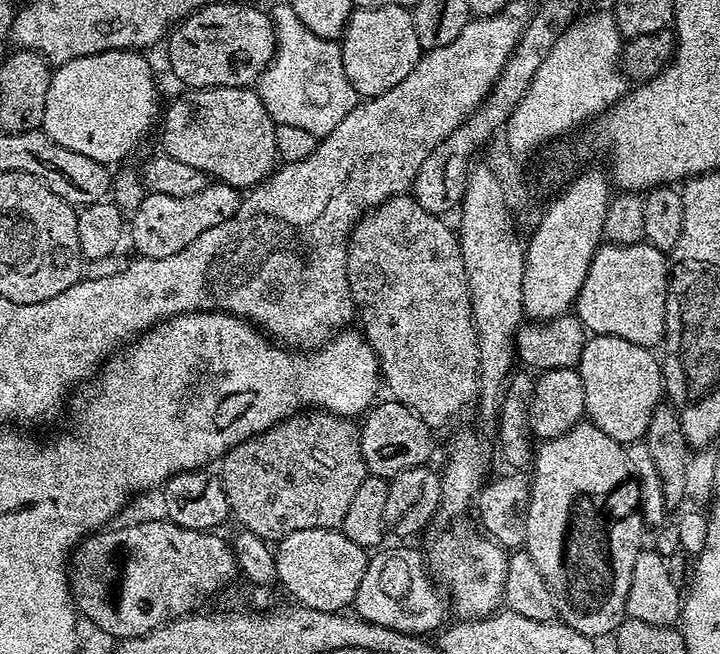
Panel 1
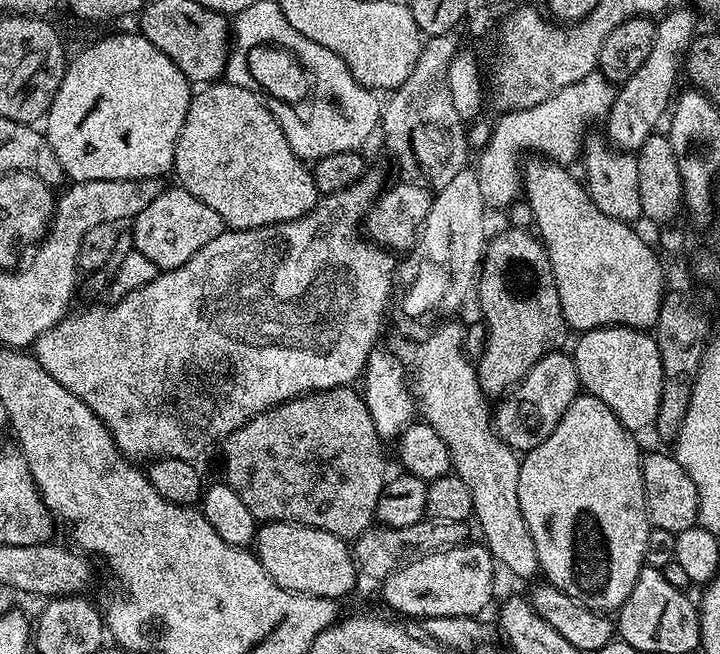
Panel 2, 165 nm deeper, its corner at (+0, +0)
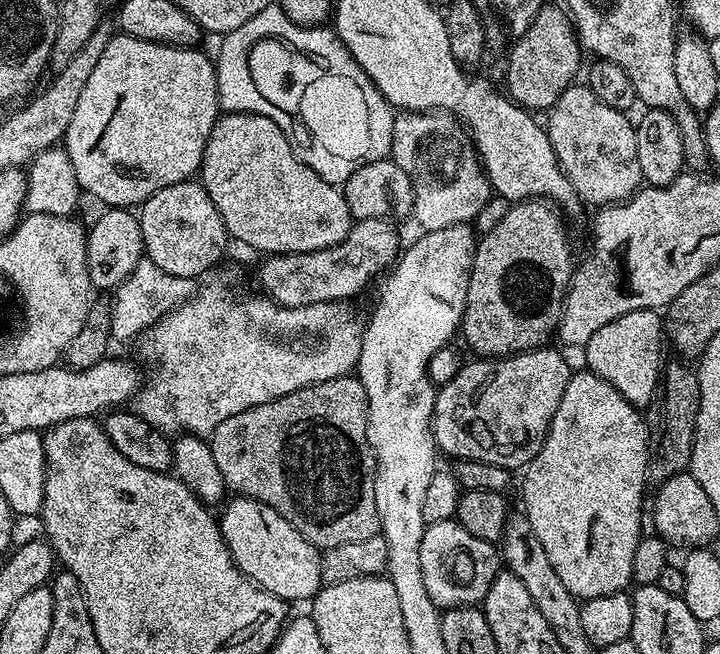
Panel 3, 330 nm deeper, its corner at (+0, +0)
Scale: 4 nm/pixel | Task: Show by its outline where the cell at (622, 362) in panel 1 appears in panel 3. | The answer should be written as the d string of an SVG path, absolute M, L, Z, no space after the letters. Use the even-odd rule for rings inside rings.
M639 308L630 314L622 314L614 318L614 322L606 322L602 330L594 330L587 344L583 345L587 371L610 382L626 402L641 410L647 409L660 387L660 340L662 344L662 316L657 309Z

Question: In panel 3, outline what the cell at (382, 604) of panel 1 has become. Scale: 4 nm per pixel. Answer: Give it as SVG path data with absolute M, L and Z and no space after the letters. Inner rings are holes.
M455 519L425 527L420 557L426 594L430 594L441 610L479 605L502 568L502 556L497 545L474 538L474 534L456 523Z

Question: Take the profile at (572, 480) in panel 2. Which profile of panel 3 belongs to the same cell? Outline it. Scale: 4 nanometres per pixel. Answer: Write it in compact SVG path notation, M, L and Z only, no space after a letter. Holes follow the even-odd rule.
M587 370L573 371L568 379L566 390L562 394L562 402L558 402L558 410L554 410L554 418L548 427L548 436L540 452L523 469L524 475L524 508L523 515L527 516L534 534L538 534L538 542L542 542L542 550L546 550L546 558L550 558L550 566L562 578L562 586L570 590L570 594L581 601L593 600L599 596L609 596L615 592L623 592L633 583L632 567L634 566L634 546L638 546L642 535L640 529L640 499L644 496L644 484L648 480L648 425L641 409L636 408L610 382L598 378Z

